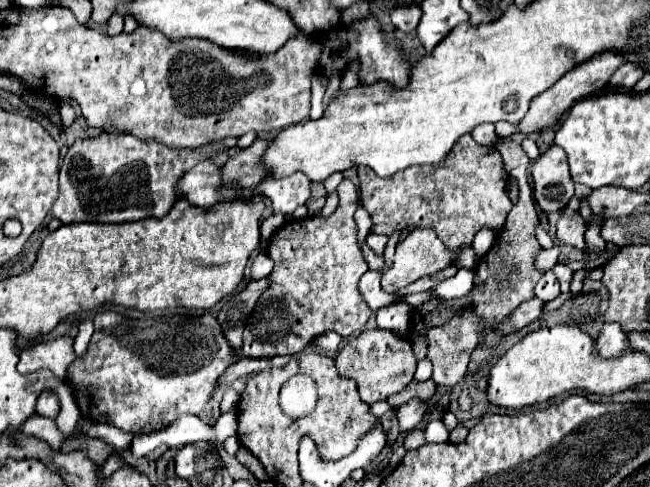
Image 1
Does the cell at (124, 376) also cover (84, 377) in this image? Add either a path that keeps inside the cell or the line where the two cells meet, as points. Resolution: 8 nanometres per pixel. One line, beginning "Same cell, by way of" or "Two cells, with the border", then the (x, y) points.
Same cell, by way of (103, 377)

